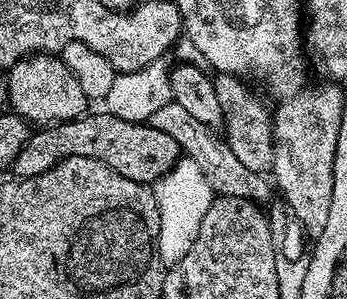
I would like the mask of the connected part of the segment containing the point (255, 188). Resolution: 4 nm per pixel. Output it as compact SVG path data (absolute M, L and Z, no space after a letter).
M171 101L162 108L158 108L158 112L152 114L150 125L166 132L166 136L174 136L174 140L178 140L181 151L187 157L192 158L194 164L198 164L198 168L202 168L206 180L210 180L210 188L217 195L225 194L226 196L249 198L251 202L257 204L269 201L269 179L265 175L250 172L250 168L245 168L238 161L238 156L234 156L227 141L213 127L202 124L199 120L194 120L194 116L190 116L190 112L186 112L186 108L182 108L182 104Z

